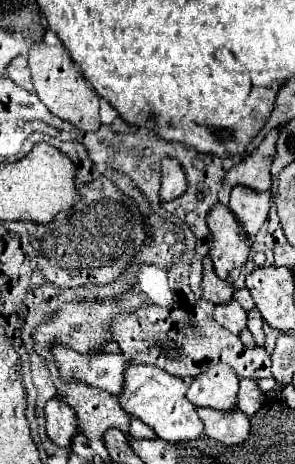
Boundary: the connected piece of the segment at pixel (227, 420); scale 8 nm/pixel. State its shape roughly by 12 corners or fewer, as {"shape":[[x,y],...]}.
{"shape":[[196,408],[204,434],[222,444],[250,436],[250,418],[232,412]]}

